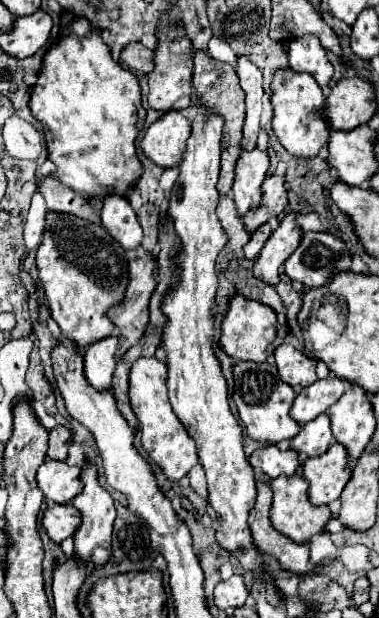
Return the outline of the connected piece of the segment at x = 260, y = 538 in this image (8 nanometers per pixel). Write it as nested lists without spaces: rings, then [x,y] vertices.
[[[258,483],[258,501],[256,501],[256,505],[250,513],[250,519],[248,519],[254,543],[258,545],[258,549],[262,553],[268,553],[274,559],[278,559],[282,569],[286,569],[290,573],[306,575],[306,573],[314,571],[316,565],[310,561],[308,543],[306,545],[294,543],[270,525],[270,519],[268,519],[270,503],[272,503],[270,485]]]

